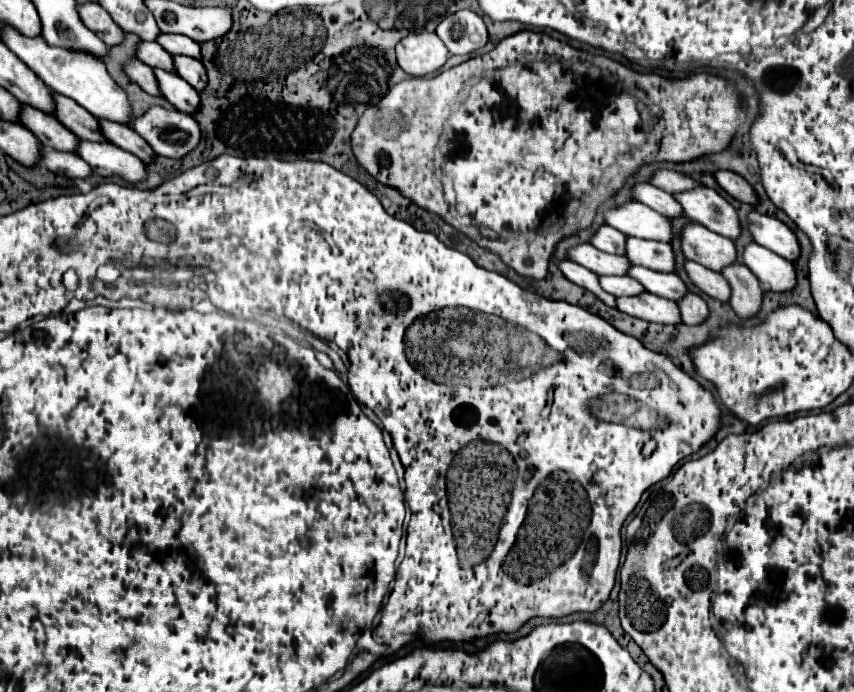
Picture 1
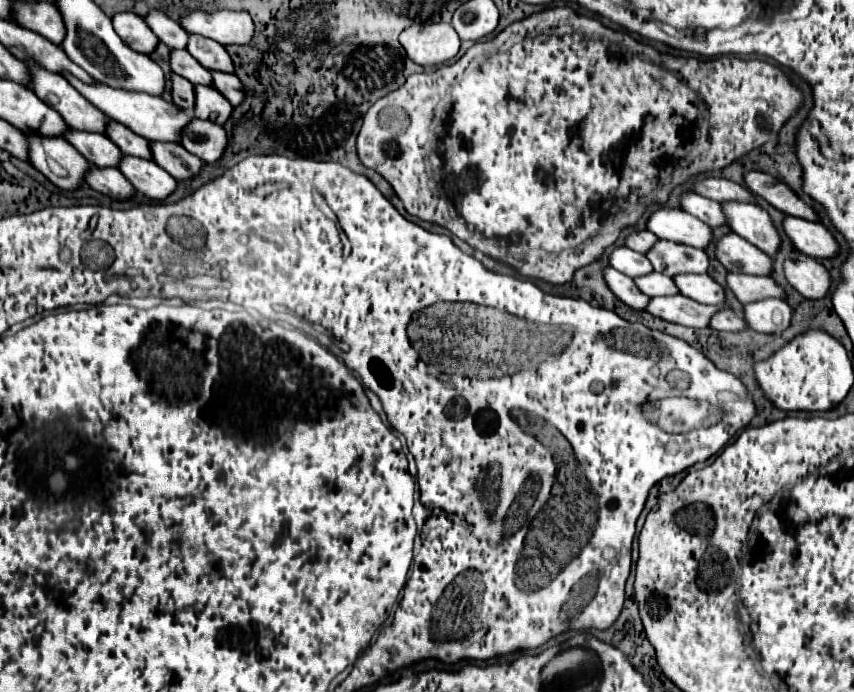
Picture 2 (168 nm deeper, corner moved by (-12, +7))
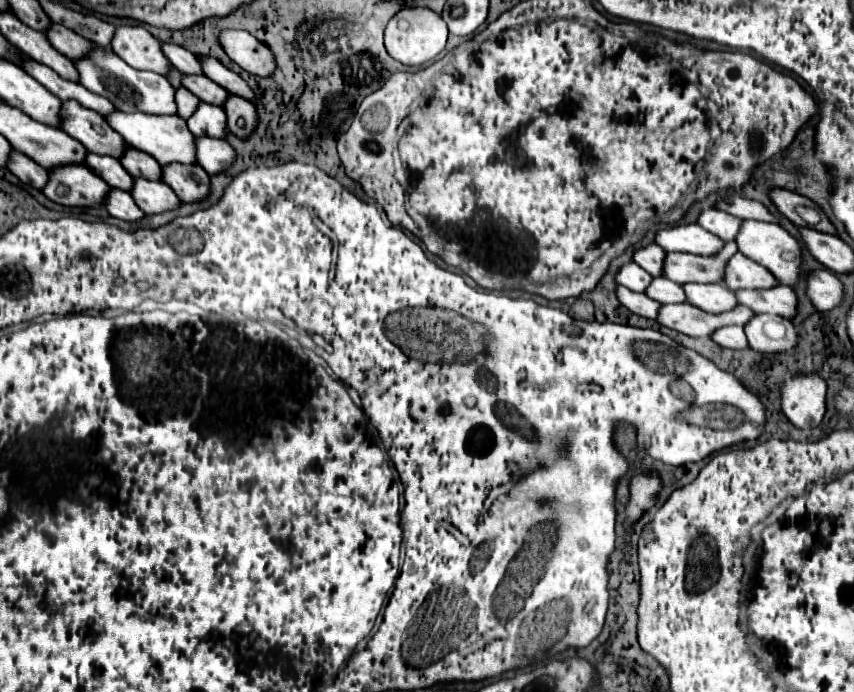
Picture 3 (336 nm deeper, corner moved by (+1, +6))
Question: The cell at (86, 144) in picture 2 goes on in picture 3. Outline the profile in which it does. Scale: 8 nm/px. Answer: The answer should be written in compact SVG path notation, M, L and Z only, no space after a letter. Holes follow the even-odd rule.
M88 152L86 156L86 166L94 172L100 174L100 178L104 178L106 184L110 186L120 186L120 190L130 192L132 190L132 176L120 166L120 162L116 158L110 156L98 156Z

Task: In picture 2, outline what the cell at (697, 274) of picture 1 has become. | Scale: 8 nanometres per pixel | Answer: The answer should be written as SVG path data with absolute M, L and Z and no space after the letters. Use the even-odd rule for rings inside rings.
M727 273L727 285L735 293L735 297L745 305L767 297L785 299L783 289L771 279L761 275L745 275L745 273Z

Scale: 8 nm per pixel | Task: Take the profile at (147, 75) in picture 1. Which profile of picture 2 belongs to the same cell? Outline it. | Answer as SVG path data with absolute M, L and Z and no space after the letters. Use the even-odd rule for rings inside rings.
M175 73L171 75L171 97L173 97L173 103L175 103L179 109L183 109L183 111L187 111L187 113L193 111L193 107L195 107L193 85L191 85L187 79L183 79L183 77L175 75Z

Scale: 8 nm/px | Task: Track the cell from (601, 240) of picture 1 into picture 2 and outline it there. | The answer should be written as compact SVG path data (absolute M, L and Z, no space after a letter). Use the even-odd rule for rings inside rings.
M633 231L633 233L625 239L625 245L627 245L629 249L639 251L639 253L647 253L655 241L657 241L657 237L655 237L651 231Z

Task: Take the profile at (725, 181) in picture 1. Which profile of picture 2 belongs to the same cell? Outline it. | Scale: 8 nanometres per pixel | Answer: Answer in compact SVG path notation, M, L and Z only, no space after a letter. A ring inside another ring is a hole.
M749 171L743 175L743 179L745 179L745 185L751 193L763 197L769 205L783 211L785 215L817 221L815 211L807 203L803 203L795 193L791 193L789 187L785 183L781 183L779 179L765 175L761 171Z

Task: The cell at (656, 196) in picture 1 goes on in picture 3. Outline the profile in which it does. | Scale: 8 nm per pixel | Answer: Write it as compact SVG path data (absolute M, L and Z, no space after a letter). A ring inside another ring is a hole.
M710 208L710 210L702 212L700 218L698 218L698 224L702 228L706 228L708 232L716 234L718 238L722 238L726 242L736 238L736 234L740 230L740 222L742 222L740 218L730 216L726 212L722 212L722 210L716 210L716 208Z

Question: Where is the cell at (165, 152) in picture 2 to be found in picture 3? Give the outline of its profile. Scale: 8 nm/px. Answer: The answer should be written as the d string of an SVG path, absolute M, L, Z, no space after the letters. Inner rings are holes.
M168 164L162 168L162 180L178 194L186 204L202 202L210 194L210 176L196 164Z

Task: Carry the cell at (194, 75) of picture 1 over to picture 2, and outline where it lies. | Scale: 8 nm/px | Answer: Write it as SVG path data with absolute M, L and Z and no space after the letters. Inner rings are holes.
M209 71L213 77L213 87L227 97L231 105L239 105L243 101L243 87L241 81L231 75L231 73L221 73L221 71Z

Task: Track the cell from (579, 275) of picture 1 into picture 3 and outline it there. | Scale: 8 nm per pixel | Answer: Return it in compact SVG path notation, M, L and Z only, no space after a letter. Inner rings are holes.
M618 286L616 294L618 294L618 300L620 300L630 312L634 312L634 314L638 314L638 316L644 316L644 318L650 318L650 320L656 320L656 314L660 312L660 306L662 306L660 302L648 298L646 294L632 292L632 290L624 288L624 286Z

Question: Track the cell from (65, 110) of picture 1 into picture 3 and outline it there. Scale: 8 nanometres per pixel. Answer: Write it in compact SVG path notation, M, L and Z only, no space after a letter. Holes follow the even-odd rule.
M128 148L126 154L122 156L120 164L128 170L128 174L132 178L148 178L148 180L162 180L162 174L160 174L160 164L150 156L150 154L144 154L140 150L134 150L134 148Z

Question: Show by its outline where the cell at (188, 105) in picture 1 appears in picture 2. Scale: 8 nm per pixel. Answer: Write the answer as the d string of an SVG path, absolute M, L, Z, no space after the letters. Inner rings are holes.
M193 85L195 89L195 117L223 125L233 111L233 105L209 85Z

